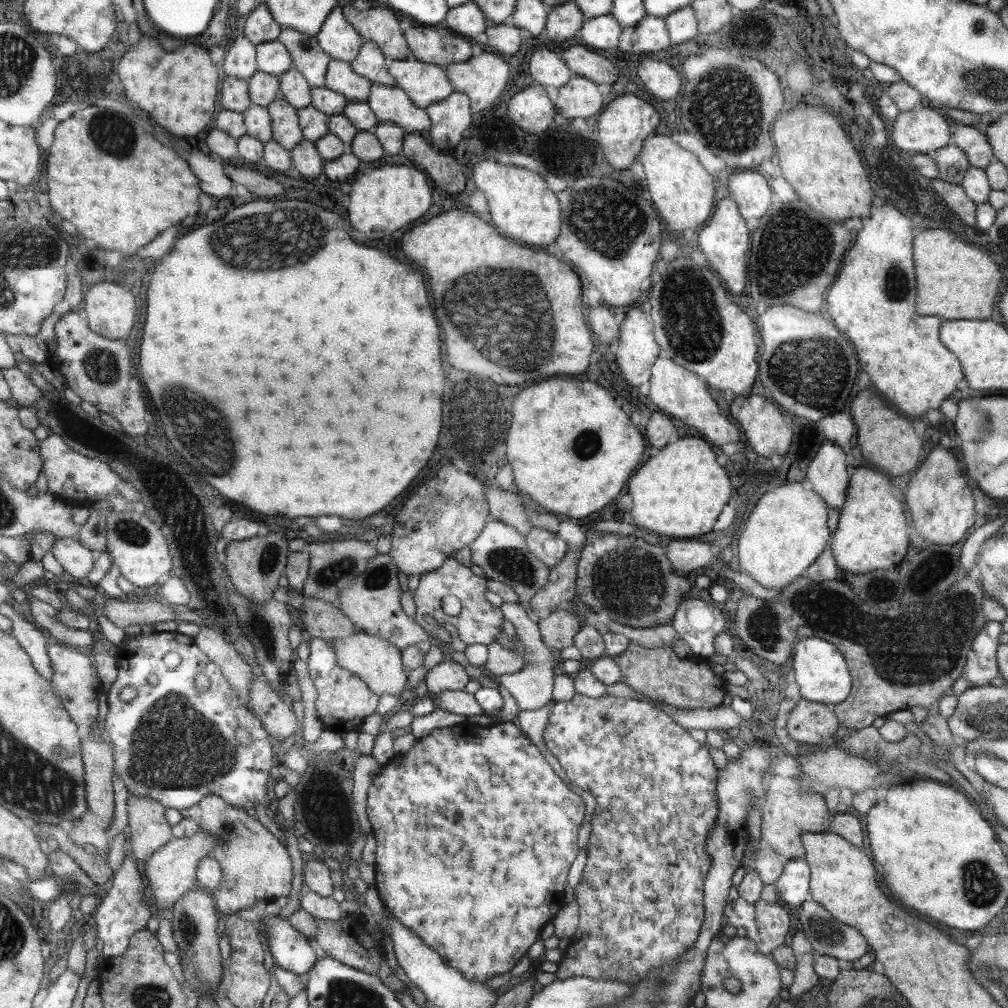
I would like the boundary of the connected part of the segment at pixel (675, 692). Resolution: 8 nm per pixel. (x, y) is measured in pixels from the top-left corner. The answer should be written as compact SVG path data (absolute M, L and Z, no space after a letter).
M630 642L627 650L613 658L622 672L622 682L642 696L666 702L671 710L697 710L696 708L718 708L726 696L726 682L712 672L706 662L692 662L678 658L672 650L660 647L648 649Z

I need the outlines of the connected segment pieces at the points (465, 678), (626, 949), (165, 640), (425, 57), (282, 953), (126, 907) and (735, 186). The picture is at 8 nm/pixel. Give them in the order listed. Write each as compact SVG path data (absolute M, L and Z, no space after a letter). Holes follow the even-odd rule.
M443 659L425 675L426 694L436 694L444 690L466 690L471 679L464 666L451 659Z
M576 693L569 701L555 701L554 708L548 716L543 740L546 748L550 751L551 758L559 765L564 776L568 776L572 784L576 784L582 790L588 790L596 798L596 812L590 820L591 833L585 846L588 864L586 864L573 894L573 897L578 900L579 925L575 936L570 938L568 946L562 952L558 970L555 972L557 979L588 977L635 983L644 979L654 967L658 968L660 964L674 965L674 963L678 963L680 955L686 953L688 949L692 949L692 945L696 944L699 938L700 926L704 920L704 908L702 908L704 882L707 880L708 870L712 866L706 840L708 840L710 830L716 824L716 816L720 813L718 794L716 794L719 774L712 762L711 750L708 750L708 745L702 746L700 741L694 740L685 728L672 719L667 712L648 701L640 701L640 699L632 699L632 697L614 697L608 694L600 698L590 698L580 693Z
M155 631L149 635L141 633L140 636L127 638L125 644L118 646L115 658L118 660L118 664L120 664L120 676L118 676L118 680L114 682L112 690L109 690L107 693L109 714L106 726L111 741L114 744L116 774L118 774L118 778L124 781L129 795L148 797L159 803L163 803L166 808L176 808L176 810L190 808L190 806L194 806L194 804L199 804L204 797L208 797L208 794L219 795L220 798L224 798L226 802L231 803L232 806L238 807L240 810L256 808L258 804L268 804L268 778L270 778L270 768L274 766L274 746L272 746L272 740L270 740L270 736L268 736L268 731L262 730L260 720L254 716L253 712L248 712L248 710L242 706L242 700L236 696L236 690L233 690L231 683L224 678L223 671L219 664L216 664L210 656L199 650L199 646L195 643L194 638L176 631ZM196 674L204 674L204 676L210 678L210 688L208 688L206 692L194 692L194 678L196 678ZM150 678L156 678L156 684L152 684ZM128 686L132 686L132 688L138 692L138 695L134 700L125 702L120 696L122 696L122 690L128 688ZM239 729L250 734L250 738L252 738L252 743L250 743L250 745L242 745L242 743L236 739L236 731Z
M406 27L408 46L415 51L416 59L428 64L447 67L470 60L472 48L466 40L454 36L444 28L410 28Z
M279 916L267 918L266 938L274 962L284 970L294 974L306 974L318 961L310 945L310 940L304 934L292 928L288 919Z
M130 834L124 836L126 839L126 856L124 856L124 867L117 871L113 880L113 887L109 894L101 900L100 906L95 913L95 923L99 927L99 937L105 945L103 954L105 958L117 957L124 954L128 949L130 937L139 930L147 928L147 922L152 916L151 906L147 904L145 892L145 876L140 874L138 862L132 852L132 838Z
M742 172L730 178L730 194L734 202L739 205L740 214L748 220L760 218L766 214L772 198L772 190L766 180L757 172Z

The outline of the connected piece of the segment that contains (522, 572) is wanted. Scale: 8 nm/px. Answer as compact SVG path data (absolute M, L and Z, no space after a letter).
M493 518L492 522L484 525L483 532L468 547L474 564L484 570L487 579L510 586L519 597L518 604L525 610L528 606L530 608L532 597L544 587L551 569L528 548L526 536L520 536L512 526Z

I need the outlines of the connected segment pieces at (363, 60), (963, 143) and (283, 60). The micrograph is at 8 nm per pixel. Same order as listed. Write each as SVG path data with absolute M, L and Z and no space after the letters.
M368 40L360 49L360 54L351 62L352 70L356 74L363 75L364 78L371 79L375 84L384 84L384 86L397 86L397 80L390 73L389 60L379 46Z
M957 124L953 134L956 138L953 144L966 152L971 167L985 170L991 165L995 151L984 132L978 131L976 126Z
M278 40L262 42L255 49L258 71L279 76L294 67L290 52Z

